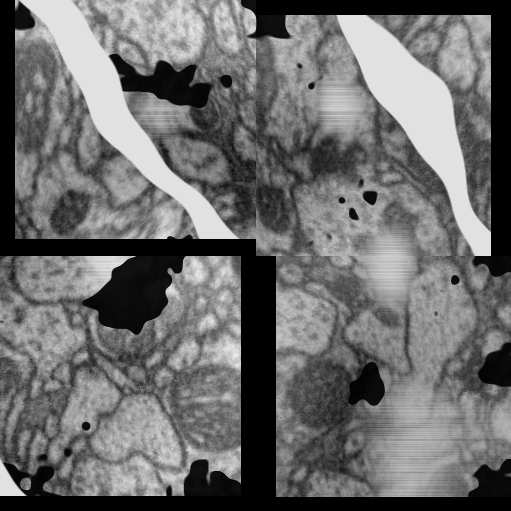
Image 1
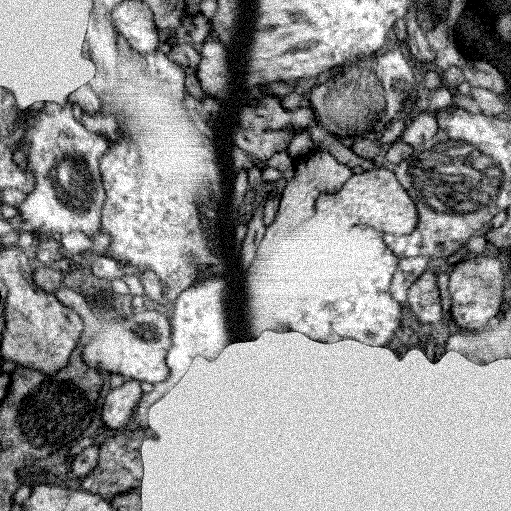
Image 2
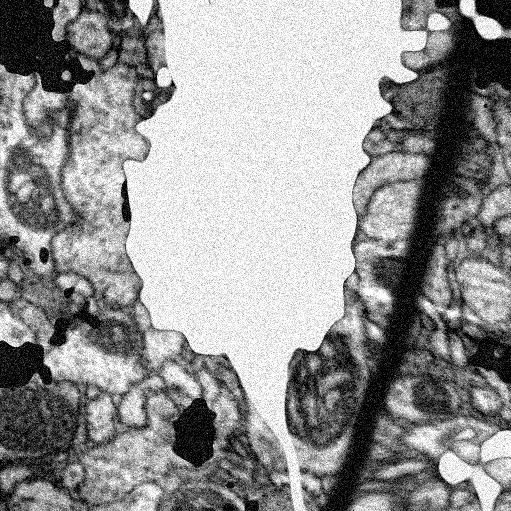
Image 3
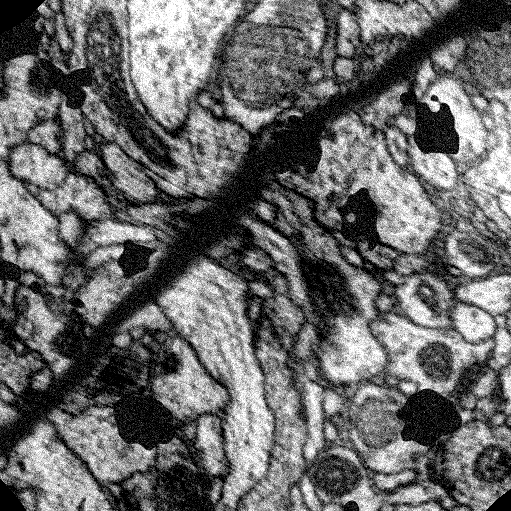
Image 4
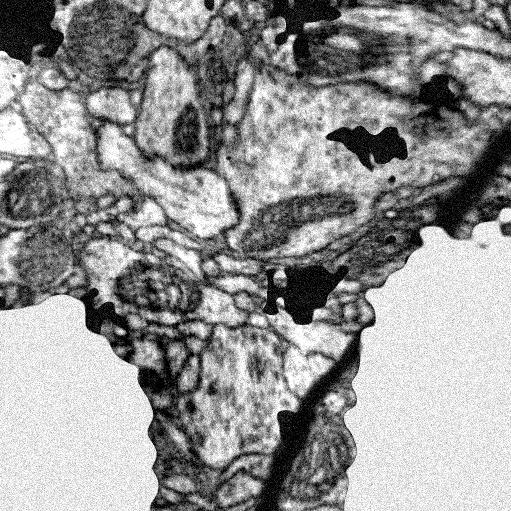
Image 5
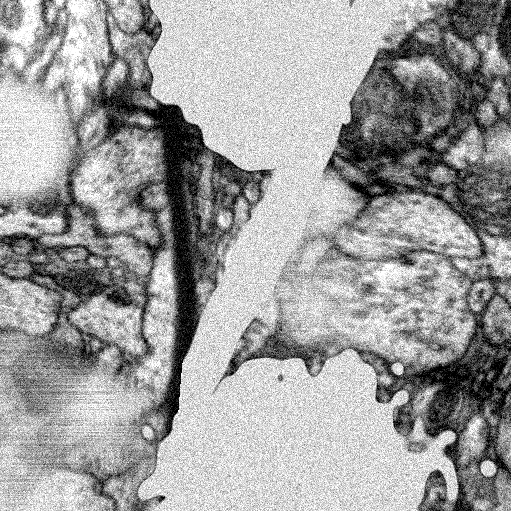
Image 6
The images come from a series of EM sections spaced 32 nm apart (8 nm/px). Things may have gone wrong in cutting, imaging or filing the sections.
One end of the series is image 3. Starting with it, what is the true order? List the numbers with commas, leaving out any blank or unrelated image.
3, 5, 2, 1, 6, 4

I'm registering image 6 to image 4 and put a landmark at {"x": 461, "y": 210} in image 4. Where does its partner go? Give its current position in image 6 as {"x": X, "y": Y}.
{"x": 481, "y": 367}

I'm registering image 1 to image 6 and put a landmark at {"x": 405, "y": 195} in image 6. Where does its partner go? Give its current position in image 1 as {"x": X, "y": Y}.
{"x": 141, "y": 395}

